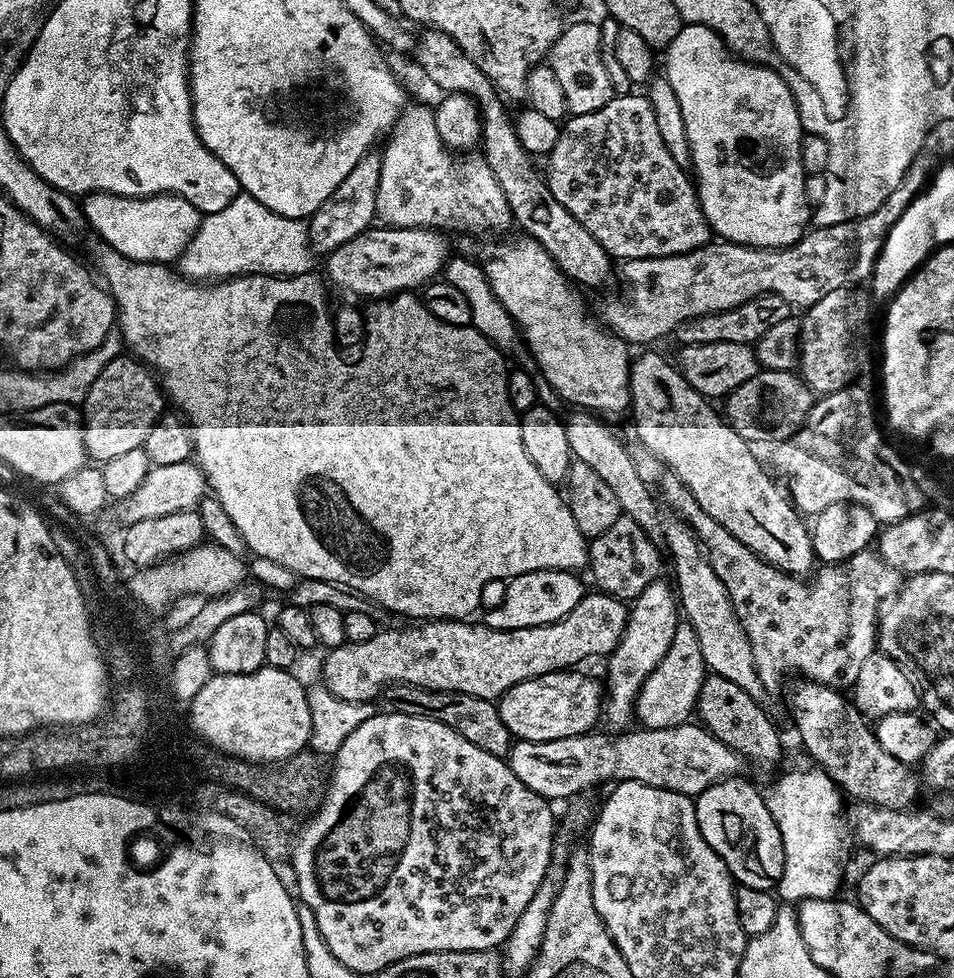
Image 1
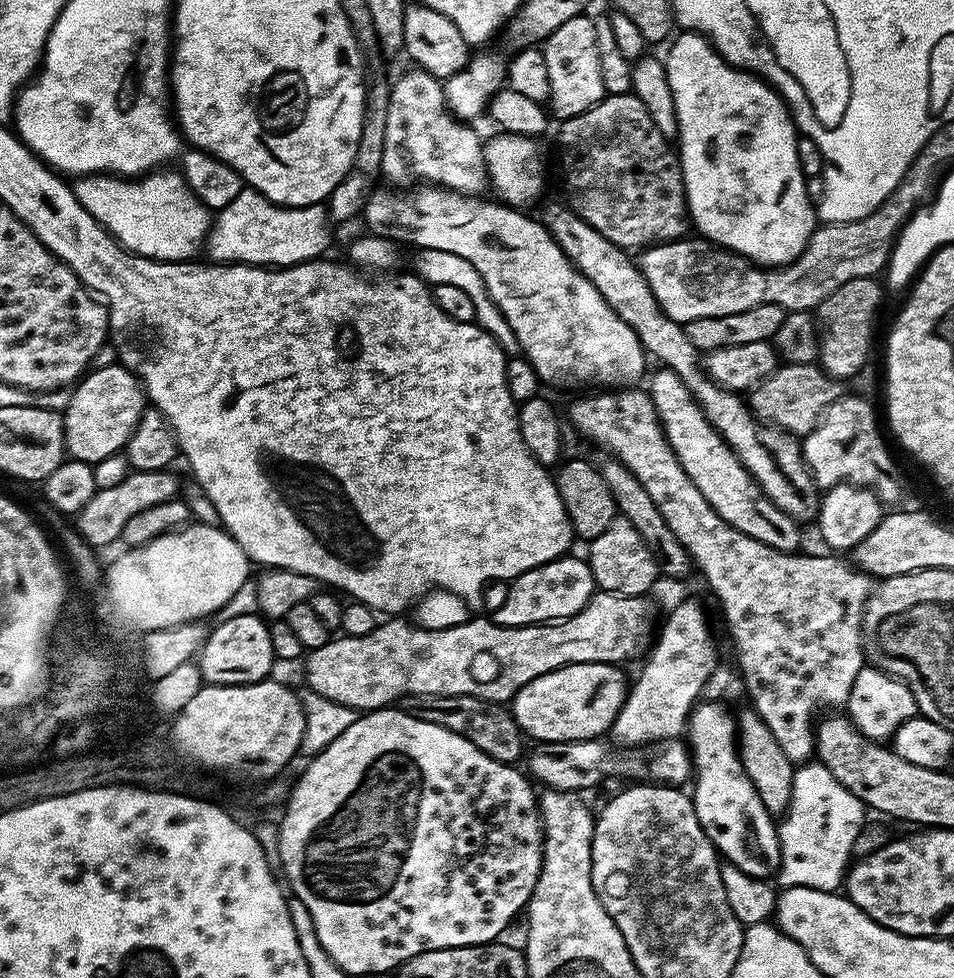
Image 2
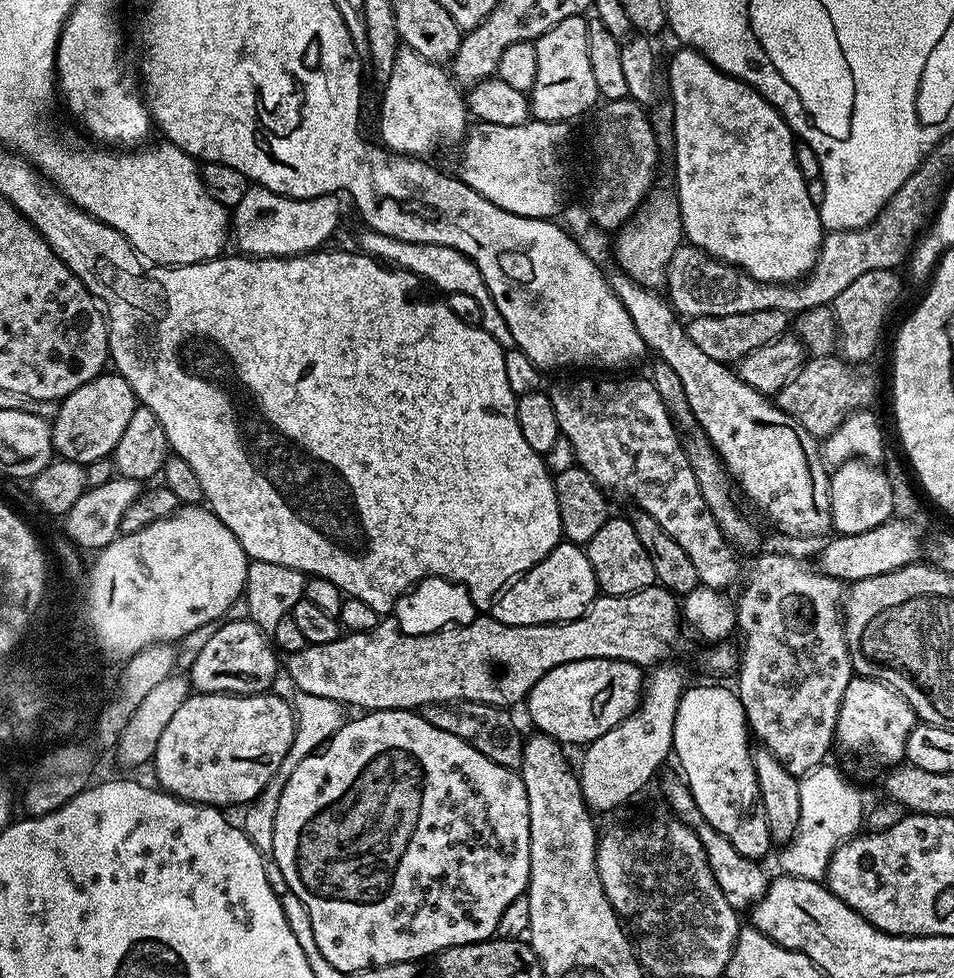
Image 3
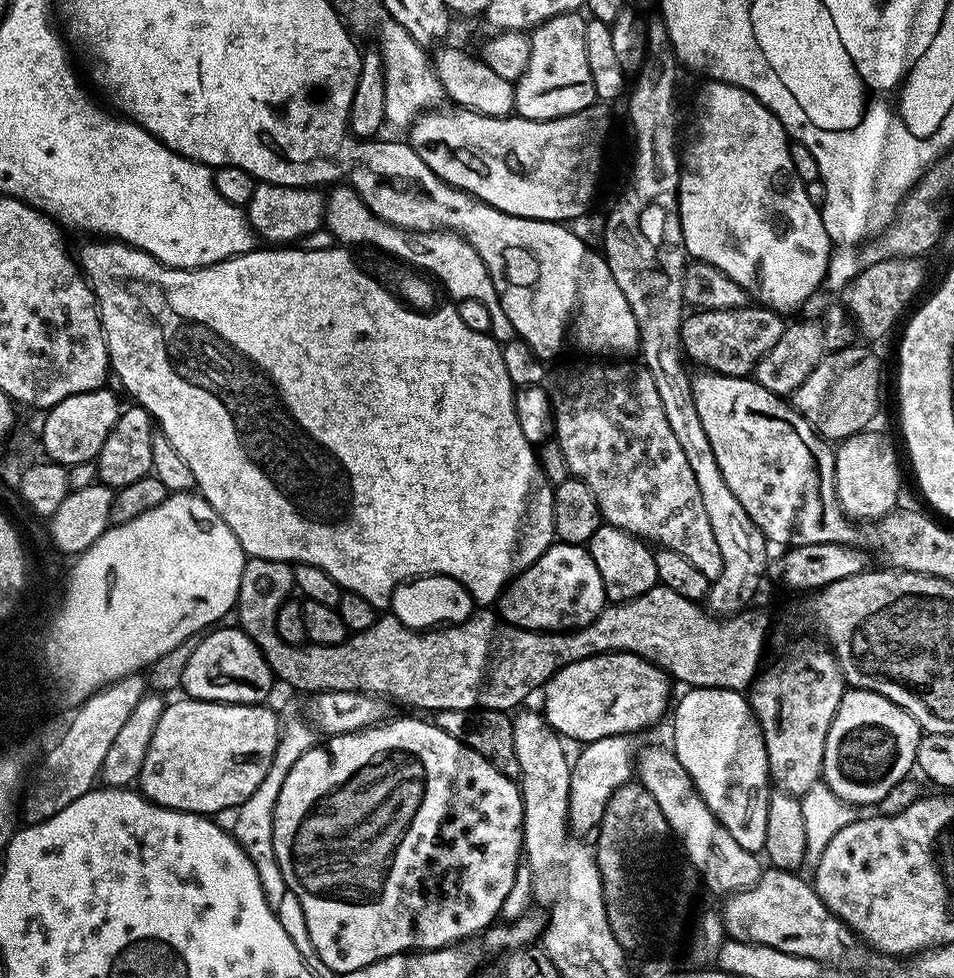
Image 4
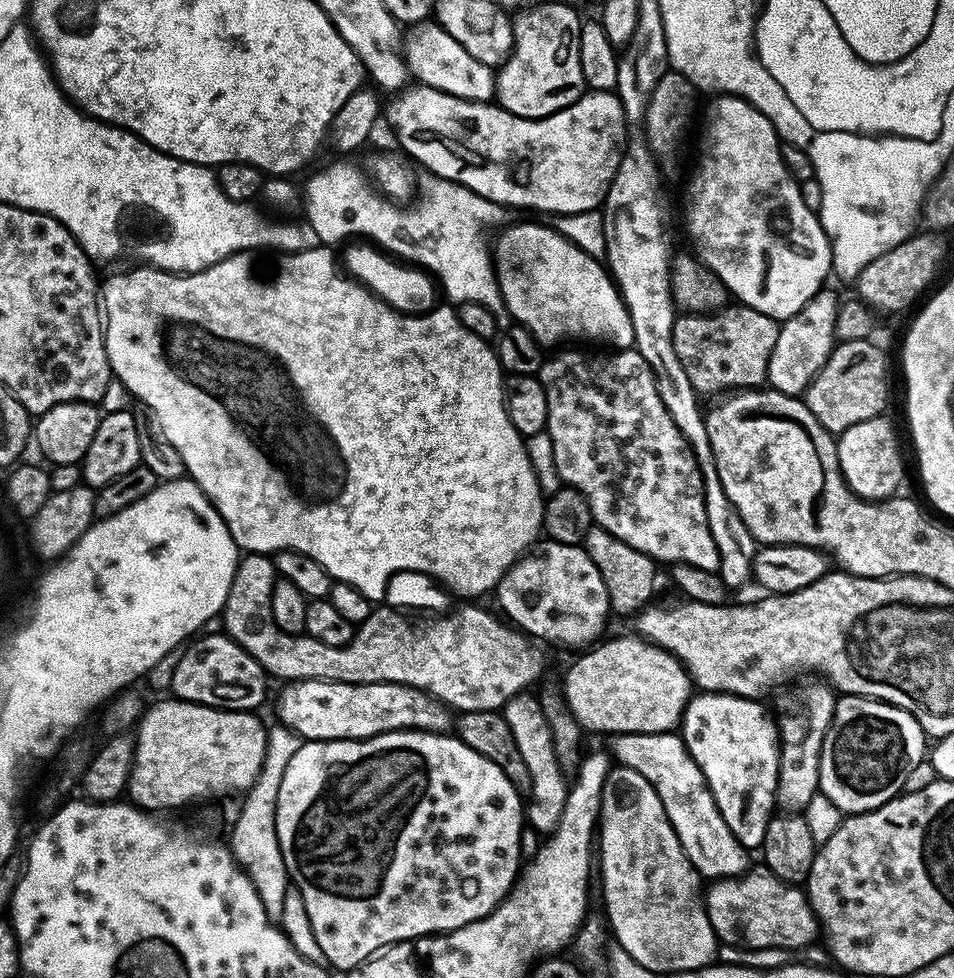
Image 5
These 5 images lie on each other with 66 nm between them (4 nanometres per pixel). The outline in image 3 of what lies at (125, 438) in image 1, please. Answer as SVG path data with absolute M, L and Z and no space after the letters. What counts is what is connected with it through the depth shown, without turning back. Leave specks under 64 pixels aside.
M101 374L86 386L78 386L74 394L59 401L52 425L52 447L61 460L78 462L87 466L90 462L109 459L118 446L126 426L130 426L130 414L138 406L138 401L130 382L119 374Z

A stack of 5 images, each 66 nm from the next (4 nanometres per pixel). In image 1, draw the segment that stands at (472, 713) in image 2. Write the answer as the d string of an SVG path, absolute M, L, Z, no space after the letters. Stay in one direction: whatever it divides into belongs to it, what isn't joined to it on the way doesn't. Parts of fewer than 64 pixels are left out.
M389 684L382 693L383 700L383 707L387 711L442 722L442 726L450 726L450 730L462 734L466 742L473 742L474 746L488 754L507 757L514 742L514 737L509 734L509 728L502 722L499 707L493 701L480 699L474 694L430 690L413 684Z

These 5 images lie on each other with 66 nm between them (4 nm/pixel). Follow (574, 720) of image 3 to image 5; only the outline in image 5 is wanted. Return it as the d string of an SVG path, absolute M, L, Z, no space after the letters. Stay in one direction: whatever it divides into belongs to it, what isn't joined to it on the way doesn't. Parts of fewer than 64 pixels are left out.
M635 634L616 636L613 640L605 639L589 647L572 665L564 676L562 693L567 708L580 727L589 732L608 732L607 734L658 734L671 732L684 719L688 701L694 695L694 685L688 678L688 671L683 664L671 656L664 648L641 640Z

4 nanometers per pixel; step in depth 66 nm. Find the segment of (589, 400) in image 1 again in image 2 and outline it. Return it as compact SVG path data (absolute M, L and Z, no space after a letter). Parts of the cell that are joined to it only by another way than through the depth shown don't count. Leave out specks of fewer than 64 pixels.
M418 186L415 187L416 189L412 194L408 196L402 196L400 193L401 191L398 190L388 190L392 192L380 192L381 190L373 191L372 195L368 197L367 204L364 205L364 210L362 213L363 219L368 219L368 224L373 233L377 236L387 236L388 239L394 240L397 242L403 242L405 240L408 244L417 244L415 247L417 249L423 250L426 248L429 248L430 250L446 250L450 254L458 254L458 258L466 258L466 262L470 262L470 266L474 266L474 270L478 270L478 274L482 278L482 282L486 286L486 290L488 291L488 296L491 298L491 300L496 303L498 306L498 310L501 312L501 314L506 318L506 322L510 322L510 330L514 330L514 338L518 338L518 346L520 347L520 352L522 353L524 359L528 360L530 362L530 366L534 366L534 370L538 374L538 378L548 387L548 384L552 388L580 388L576 390L584 390L587 388L584 388L587 386L587 384L604 384L600 386L607 386L609 389L612 390L623 390L629 386L636 386L639 385L641 382L645 379L644 376L644 360L646 361L646 353L644 348L640 344L640 339L638 338L638 334L634 334L634 330L630 326L626 326L626 322L622 322L622 318L618 318L618 314L615 312L615 310L612 309L612 307L606 302L606 298L602 298L602 294L598 294L598 290L594 286L594 282L590 282L590 278L586 278L581 272L578 272L576 270L576 267L572 265L570 262L570 258L568 255L560 249L558 246L558 242L555 240L553 236L550 235L548 232L548 229L544 227L543 223L539 219L531 220L528 216L523 216L520 212L515 212L512 208L503 208L500 204L487 204L486 201L484 201L484 198L477 198L474 196L465 196L463 192L454 192L447 188L442 188L439 186Z

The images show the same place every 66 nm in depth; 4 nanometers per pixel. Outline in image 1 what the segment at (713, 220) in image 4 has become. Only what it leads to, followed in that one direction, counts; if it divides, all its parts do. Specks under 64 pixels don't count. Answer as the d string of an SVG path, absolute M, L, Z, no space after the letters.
M690 23L680 27L678 38L668 44L662 56L662 72L674 86L674 95L682 106L696 194L713 233L721 241L751 248L789 248L799 242L810 224L800 153L800 139L806 133L787 82L773 68L741 60L710 26Z

